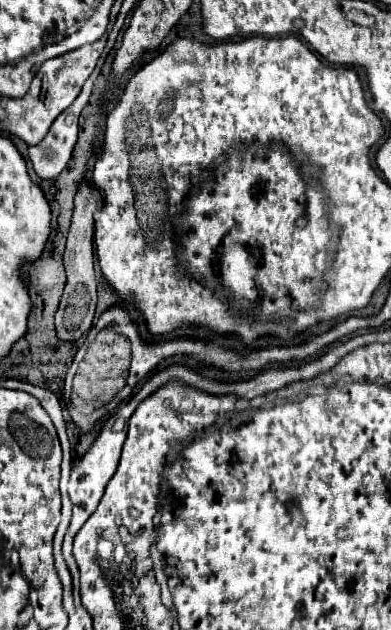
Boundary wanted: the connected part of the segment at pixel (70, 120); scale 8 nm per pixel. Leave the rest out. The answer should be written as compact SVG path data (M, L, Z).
M89 90L79 94L75 102L51 124L47 136L39 144L29 146L29 160L39 178L55 178L67 166L77 142L77 120L89 102L89 96Z

